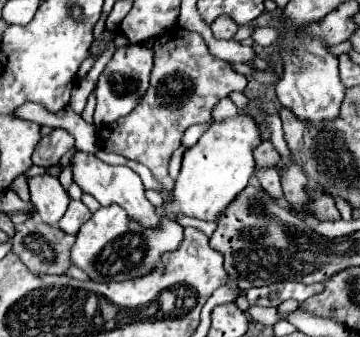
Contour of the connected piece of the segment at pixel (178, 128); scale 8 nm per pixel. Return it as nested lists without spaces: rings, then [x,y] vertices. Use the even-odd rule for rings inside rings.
[[[174,29],[170,33],[164,33],[160,37],[154,37],[150,41],[146,41],[146,47],[154,51],[154,69],[150,75],[150,87],[146,91],[146,95],[142,97],[140,105],[136,105],[136,109],[132,109],[132,113],[128,113],[128,117],[122,117],[120,121],[114,121],[112,125],[106,125],[100,129],[100,145],[106,151],[124,155],[132,161],[138,161],[142,165],[146,165],[154,179],[162,185],[162,189],[170,191],[174,187],[174,179],[168,175],[168,159],[174,153],[176,147],[180,147],[182,135],[184,131],[194,125],[194,123],[208,123],[212,121],[212,109],[214,105],[228,97],[232,91],[244,91],[248,79],[240,73],[236,73],[232,69],[232,63],[228,61],[220,61],[216,59],[208,45],[204,45],[204,39],[200,37],[200,33],[192,33],[186,29]]]

